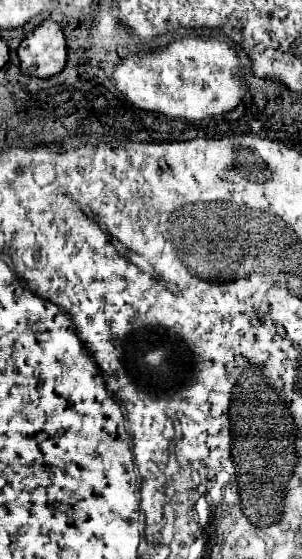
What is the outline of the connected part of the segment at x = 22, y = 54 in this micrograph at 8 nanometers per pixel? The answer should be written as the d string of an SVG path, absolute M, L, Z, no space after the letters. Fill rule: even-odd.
M46 20L18 48L20 70L28 76L50 78L66 66L68 46L64 34L56 22Z

